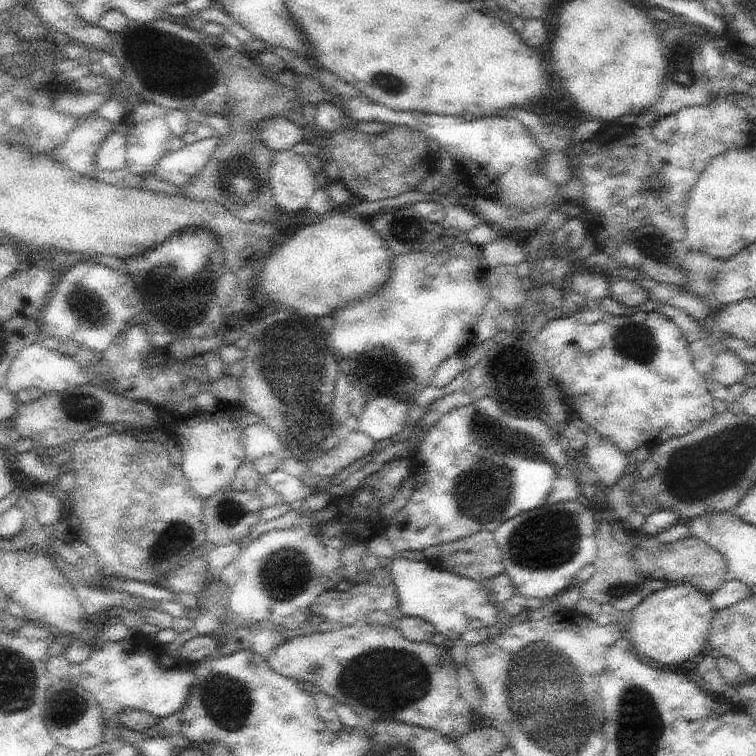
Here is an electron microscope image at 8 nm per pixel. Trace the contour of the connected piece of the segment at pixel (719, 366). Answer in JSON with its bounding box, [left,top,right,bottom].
[705,350,749,388]

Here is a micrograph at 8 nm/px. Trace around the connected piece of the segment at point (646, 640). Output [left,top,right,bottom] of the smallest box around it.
[623,586,717,666]

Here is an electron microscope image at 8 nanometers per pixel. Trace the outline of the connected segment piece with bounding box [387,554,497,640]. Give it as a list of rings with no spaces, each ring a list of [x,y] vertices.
[[[397,554],[397,558],[387,566],[389,572],[391,572],[391,578],[393,578],[393,584],[397,588],[397,594],[399,594],[399,608],[403,612],[403,616],[409,616],[409,618],[423,618],[427,620],[429,624],[433,624],[433,628],[437,630],[437,634],[445,636],[447,640],[457,640],[461,638],[467,630],[469,630],[469,622],[473,618],[481,620],[483,626],[495,626],[497,624],[497,606],[493,604],[489,592],[481,586],[481,582],[475,582],[471,578],[463,578],[459,574],[453,574],[453,572],[443,572],[443,570],[437,570],[437,568],[431,568],[427,562],[413,562],[413,560],[407,560],[403,556]]]

